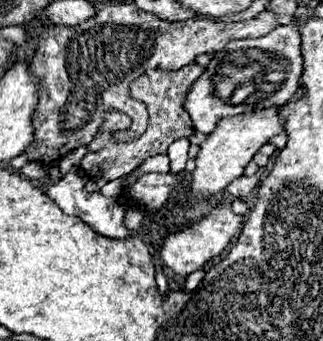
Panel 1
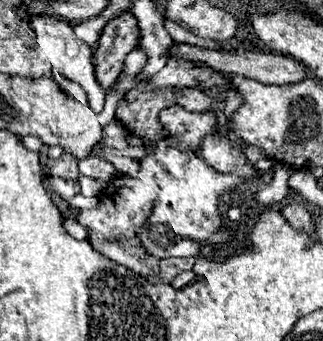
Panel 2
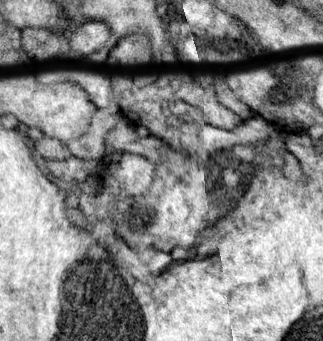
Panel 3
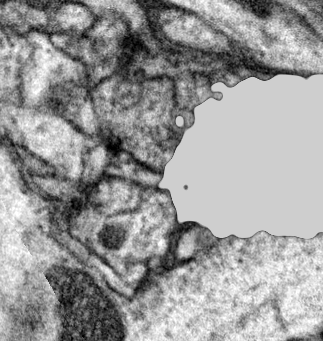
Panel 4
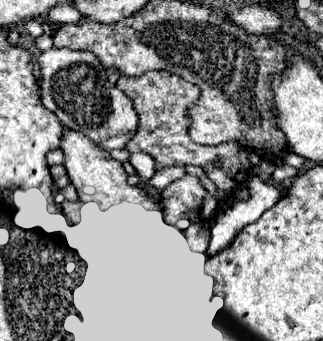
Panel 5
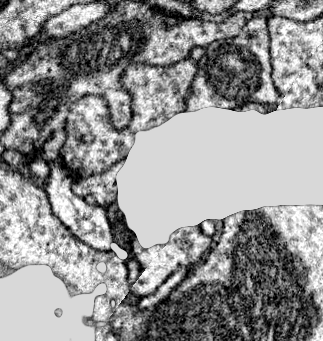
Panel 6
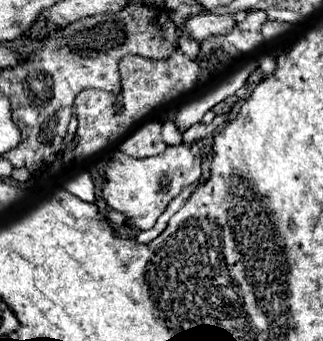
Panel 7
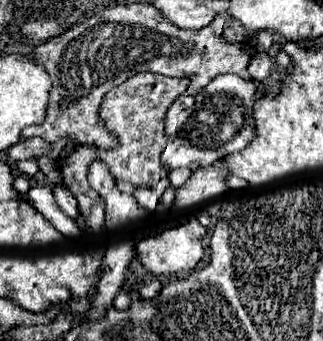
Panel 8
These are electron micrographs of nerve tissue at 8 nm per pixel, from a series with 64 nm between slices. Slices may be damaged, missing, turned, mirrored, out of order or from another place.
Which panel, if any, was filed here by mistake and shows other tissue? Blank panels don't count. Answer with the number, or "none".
none

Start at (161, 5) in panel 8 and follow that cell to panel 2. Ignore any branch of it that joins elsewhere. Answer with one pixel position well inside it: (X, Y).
(84, 6)

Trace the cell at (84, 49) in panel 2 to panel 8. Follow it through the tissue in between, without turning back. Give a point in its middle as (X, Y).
(222, 122)

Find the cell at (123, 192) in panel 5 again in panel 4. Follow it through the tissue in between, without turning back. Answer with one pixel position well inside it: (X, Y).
(47, 136)

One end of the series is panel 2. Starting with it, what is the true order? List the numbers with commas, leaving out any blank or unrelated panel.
2, 3, 4, 7, 6, 1, 5, 8

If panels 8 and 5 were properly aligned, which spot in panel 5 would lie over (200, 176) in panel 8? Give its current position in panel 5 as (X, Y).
(99, 157)

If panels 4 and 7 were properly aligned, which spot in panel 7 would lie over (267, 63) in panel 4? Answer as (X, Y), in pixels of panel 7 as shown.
(24, 34)

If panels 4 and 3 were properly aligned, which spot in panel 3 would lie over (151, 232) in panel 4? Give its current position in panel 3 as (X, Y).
(175, 226)

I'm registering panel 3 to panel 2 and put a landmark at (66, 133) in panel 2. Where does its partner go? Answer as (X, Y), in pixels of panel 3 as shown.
(44, 111)

